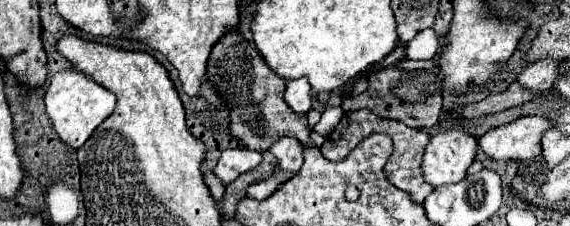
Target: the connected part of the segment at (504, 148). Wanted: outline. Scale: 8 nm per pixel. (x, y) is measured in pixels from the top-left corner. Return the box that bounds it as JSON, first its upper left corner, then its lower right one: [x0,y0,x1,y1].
[480,117,550,161]

